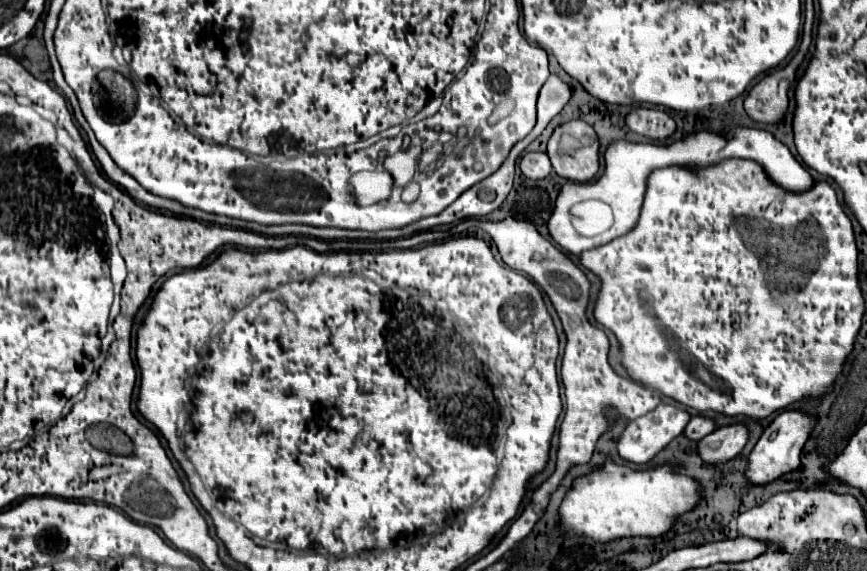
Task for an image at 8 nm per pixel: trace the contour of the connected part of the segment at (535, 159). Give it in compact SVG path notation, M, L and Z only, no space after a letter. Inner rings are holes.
M527 152L527 154L523 154L523 158L519 162L519 168L521 168L521 174L525 178L533 178L533 180L545 178L553 170L551 162L549 162L549 156L545 152Z

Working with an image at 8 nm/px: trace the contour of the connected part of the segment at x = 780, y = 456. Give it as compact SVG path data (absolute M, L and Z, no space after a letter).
M799 410L781 412L769 424L769 428L763 432L763 436L755 444L753 452L749 454L749 464L747 464L747 470L745 470L745 480L751 486L765 486L765 484L781 478L783 474L797 470L801 466L801 462L799 462L801 448L803 448L805 440L809 438L809 432L813 430L813 426L815 426L815 416L809 414L809 412L799 412Z

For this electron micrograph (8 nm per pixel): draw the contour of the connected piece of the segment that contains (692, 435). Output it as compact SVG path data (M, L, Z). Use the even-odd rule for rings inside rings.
M693 416L691 420L689 420L689 424L685 426L685 430L683 430L683 434L689 438L689 440L701 440L701 438L705 438L707 434L711 434L715 430L715 424L713 424L713 420L709 420L709 418L705 418L705 416Z

